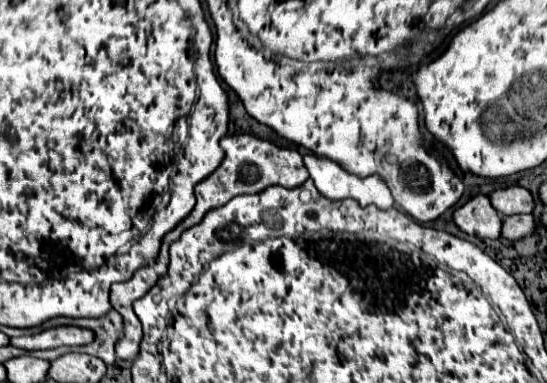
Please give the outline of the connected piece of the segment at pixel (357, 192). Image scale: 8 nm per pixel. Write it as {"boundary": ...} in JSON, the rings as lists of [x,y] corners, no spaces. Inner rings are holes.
{"boundary":[[[314,154],[304,156],[304,166],[314,180],[314,186],[324,198],[330,200],[344,200],[354,198],[360,206],[374,204],[380,210],[388,210],[394,206],[392,194],[380,176],[366,176],[360,178],[342,170],[332,160],[324,160]]]}

